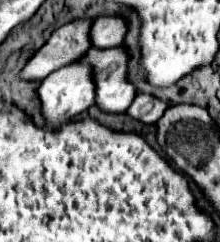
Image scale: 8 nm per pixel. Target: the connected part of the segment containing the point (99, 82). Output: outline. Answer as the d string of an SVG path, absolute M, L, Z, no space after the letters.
M89 48L79 60L93 72L95 106L103 112L123 114L135 98L135 86L127 82L127 52L123 48Z

